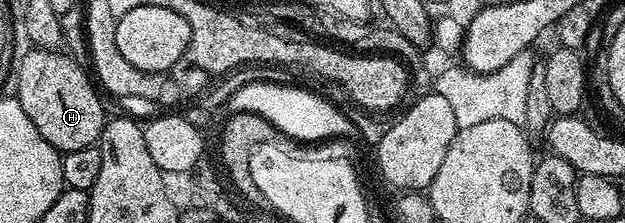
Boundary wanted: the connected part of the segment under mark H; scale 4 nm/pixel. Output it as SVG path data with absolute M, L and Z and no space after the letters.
M61 50L28 51L30 52L23 59L21 56L16 63L16 98L24 113L28 113L28 121L32 121L40 137L44 137L44 141L51 143L60 153L95 146L102 138L102 127L106 123L108 112L102 108L102 103L98 100L99 92L91 76L82 65L74 62Z

